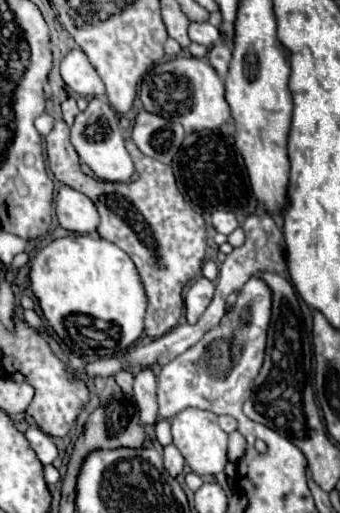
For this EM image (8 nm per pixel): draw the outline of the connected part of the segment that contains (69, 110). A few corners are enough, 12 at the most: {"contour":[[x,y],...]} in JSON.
{"contour":[[72,97],[62,103],[64,121],[72,125],[80,113]]}

